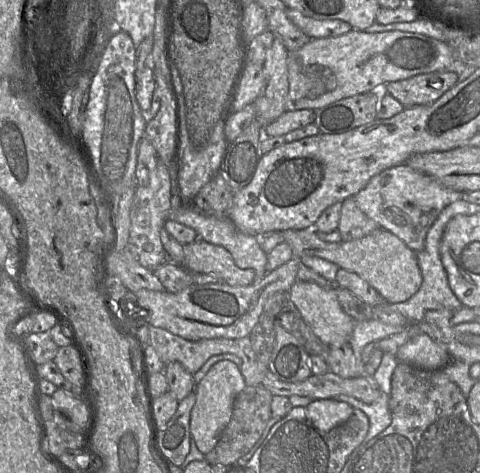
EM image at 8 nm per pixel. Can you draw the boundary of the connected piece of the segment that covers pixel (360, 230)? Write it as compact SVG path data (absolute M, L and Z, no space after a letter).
M354 198L342 202L338 230L342 241L351 241L369 235L380 226L369 218L357 205Z

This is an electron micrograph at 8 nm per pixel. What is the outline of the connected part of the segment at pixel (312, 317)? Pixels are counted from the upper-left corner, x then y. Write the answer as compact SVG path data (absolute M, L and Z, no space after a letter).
M297 280L291 287L289 294L305 323L324 344L332 347L349 343L355 321L342 309L335 286L323 288L314 282Z

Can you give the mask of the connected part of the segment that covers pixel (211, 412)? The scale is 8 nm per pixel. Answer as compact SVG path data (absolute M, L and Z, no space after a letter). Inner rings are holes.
M229 360L215 363L196 384L196 400L190 415L190 433L204 456L217 444L222 431L231 419L234 400L245 387L245 380L239 367Z

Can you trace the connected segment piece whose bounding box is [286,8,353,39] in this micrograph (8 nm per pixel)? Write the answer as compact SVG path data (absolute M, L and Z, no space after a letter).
M287 8L288 19L310 39L336 37L350 32L352 26L342 20L318 20L305 16L300 11Z

